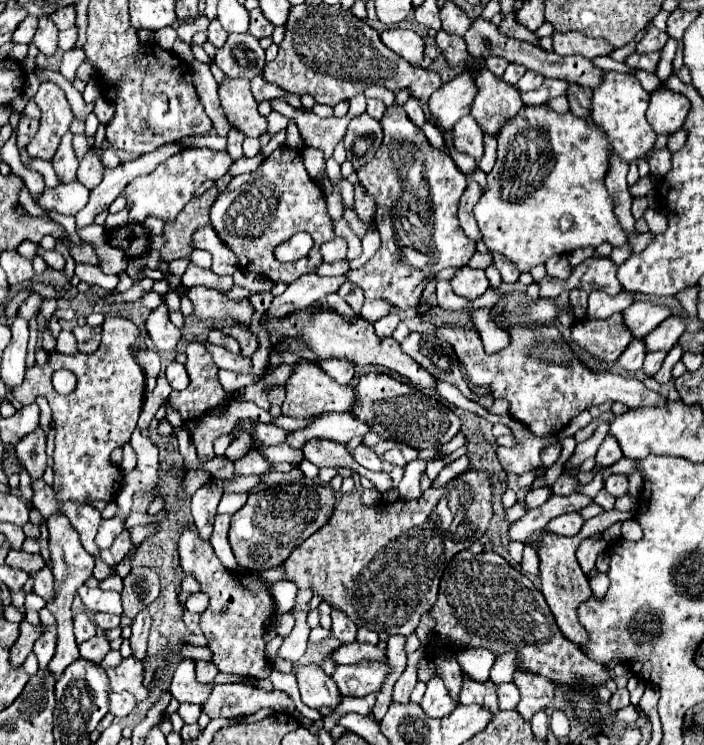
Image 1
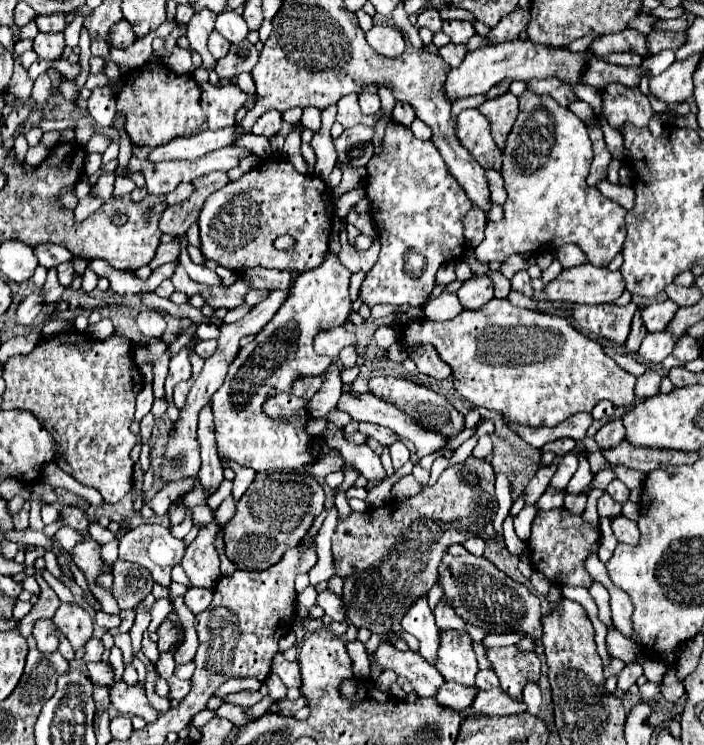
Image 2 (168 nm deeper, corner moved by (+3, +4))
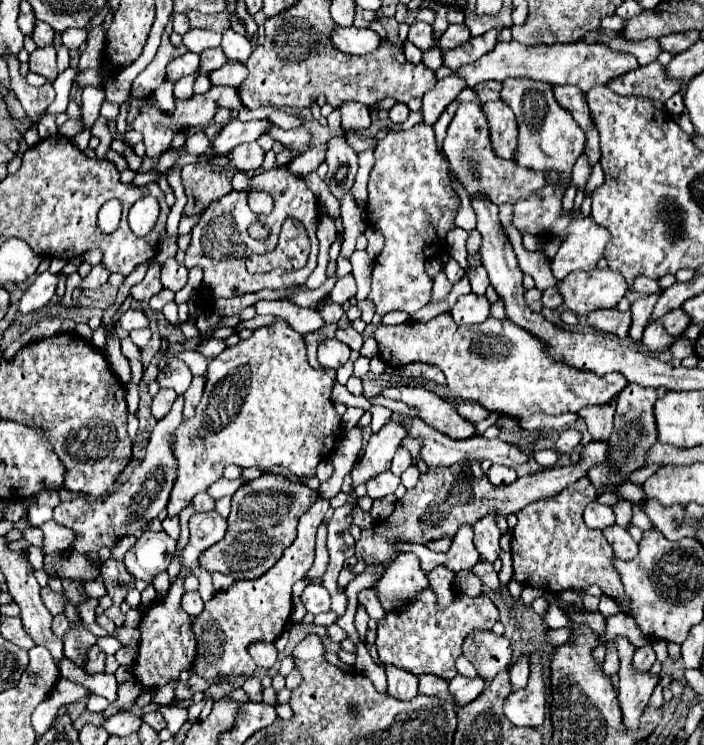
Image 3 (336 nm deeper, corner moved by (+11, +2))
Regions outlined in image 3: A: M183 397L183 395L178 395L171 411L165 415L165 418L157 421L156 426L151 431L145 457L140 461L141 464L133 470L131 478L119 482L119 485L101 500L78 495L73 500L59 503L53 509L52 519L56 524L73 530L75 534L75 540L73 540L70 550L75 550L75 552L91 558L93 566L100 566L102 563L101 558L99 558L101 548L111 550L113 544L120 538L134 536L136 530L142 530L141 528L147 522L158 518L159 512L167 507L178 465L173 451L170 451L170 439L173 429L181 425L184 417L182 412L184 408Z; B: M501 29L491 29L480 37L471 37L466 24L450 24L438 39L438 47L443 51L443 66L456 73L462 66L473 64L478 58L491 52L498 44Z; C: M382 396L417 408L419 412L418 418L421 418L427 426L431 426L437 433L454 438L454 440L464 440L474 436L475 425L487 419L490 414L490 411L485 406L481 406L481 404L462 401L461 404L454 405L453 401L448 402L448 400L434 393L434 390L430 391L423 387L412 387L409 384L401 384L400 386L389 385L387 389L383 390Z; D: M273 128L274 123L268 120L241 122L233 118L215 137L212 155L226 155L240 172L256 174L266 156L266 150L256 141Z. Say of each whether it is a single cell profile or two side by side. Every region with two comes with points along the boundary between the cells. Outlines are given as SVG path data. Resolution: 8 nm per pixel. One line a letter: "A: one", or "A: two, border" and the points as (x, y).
A: one
B: two, border (472, 37), (461, 45), (443, 51)
C: two, border (456, 405), (455, 409), (463, 417), (475, 424)
D: two, border (255, 142), (240, 143), (226, 155)

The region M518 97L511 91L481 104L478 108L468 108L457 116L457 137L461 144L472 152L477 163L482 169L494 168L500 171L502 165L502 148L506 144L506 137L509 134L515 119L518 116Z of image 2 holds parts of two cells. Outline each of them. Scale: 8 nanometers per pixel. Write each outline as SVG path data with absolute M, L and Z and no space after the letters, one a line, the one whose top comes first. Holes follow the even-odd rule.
M507 91L497 98L488 99L478 107L490 122L491 136L499 149L505 146L506 137L514 126L518 116L518 106L518 97Z
M468 108L457 116L457 137L472 152L482 169L500 171L502 149L495 145L491 136L490 122L478 108Z

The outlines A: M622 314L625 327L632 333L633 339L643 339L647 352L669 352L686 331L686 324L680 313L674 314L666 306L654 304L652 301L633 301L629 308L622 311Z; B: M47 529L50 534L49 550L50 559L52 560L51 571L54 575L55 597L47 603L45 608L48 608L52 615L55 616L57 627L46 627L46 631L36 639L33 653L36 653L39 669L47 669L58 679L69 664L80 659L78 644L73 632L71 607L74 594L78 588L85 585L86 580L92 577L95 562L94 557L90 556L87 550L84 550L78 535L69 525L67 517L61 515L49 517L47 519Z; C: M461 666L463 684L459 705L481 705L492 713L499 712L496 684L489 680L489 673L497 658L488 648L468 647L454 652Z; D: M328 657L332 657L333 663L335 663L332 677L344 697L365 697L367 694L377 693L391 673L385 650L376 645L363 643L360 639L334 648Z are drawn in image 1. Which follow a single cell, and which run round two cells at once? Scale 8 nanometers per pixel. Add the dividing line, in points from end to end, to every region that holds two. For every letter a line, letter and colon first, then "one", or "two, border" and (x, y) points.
A: two, border (673, 314), (664, 319), (643, 339)
B: two, border (55, 627), (55, 650), (47, 663), (47, 668)
C: two, border (461, 671), (463, 670), (476, 680), (488, 679)
D: two, border (385, 659), (365, 659), (357, 663), (340, 664), (335, 667)

